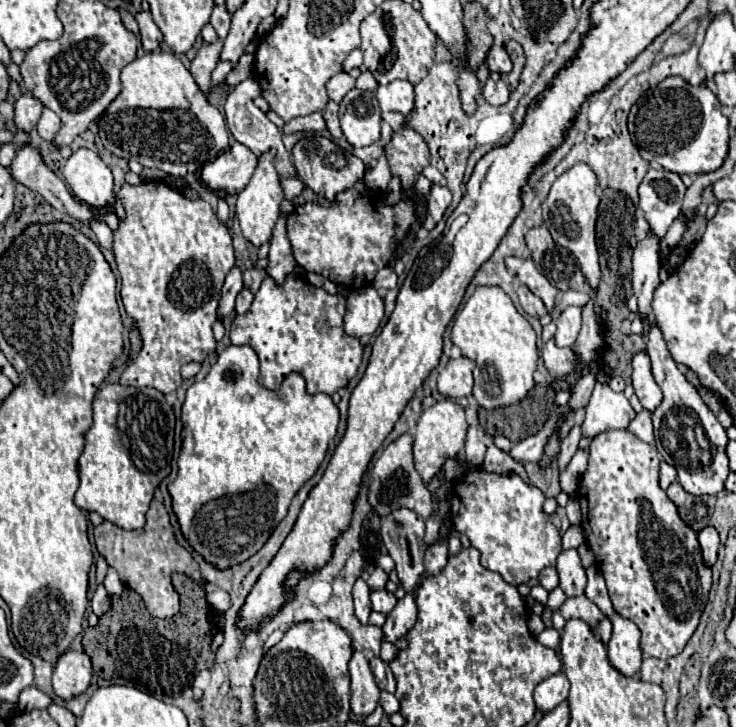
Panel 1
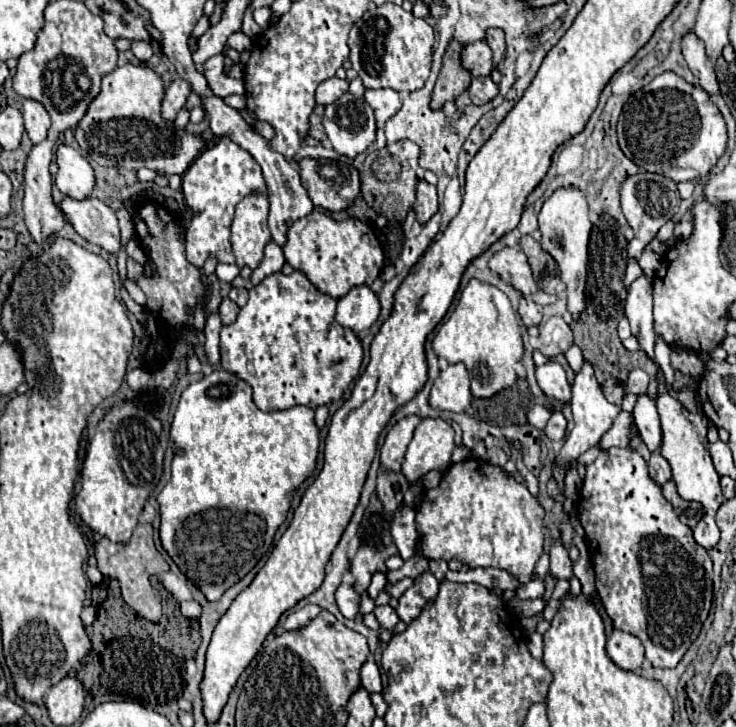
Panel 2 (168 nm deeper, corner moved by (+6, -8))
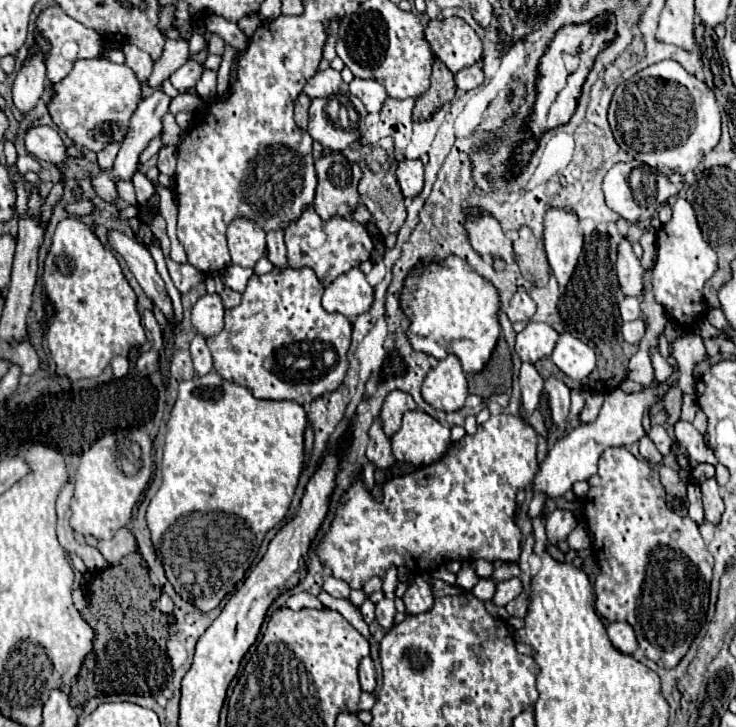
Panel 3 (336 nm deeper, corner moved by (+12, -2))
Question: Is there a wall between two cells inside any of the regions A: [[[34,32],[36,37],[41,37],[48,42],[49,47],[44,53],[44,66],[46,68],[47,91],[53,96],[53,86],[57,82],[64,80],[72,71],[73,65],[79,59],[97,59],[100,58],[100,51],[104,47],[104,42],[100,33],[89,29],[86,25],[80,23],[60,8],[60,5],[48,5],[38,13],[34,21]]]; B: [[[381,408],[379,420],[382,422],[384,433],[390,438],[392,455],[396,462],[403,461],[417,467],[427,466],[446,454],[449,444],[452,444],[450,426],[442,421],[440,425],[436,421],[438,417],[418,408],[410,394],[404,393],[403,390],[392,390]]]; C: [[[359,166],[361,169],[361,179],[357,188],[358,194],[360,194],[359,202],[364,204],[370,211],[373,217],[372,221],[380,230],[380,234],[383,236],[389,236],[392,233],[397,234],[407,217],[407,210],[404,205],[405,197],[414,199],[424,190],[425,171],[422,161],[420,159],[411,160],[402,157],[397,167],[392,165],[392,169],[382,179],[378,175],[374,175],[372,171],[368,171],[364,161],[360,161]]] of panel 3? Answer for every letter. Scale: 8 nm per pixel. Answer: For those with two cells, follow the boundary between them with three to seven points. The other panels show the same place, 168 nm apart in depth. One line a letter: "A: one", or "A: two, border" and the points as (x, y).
A: one
B: two, border (418, 409), (409, 410), (401, 418), (399, 428), (391, 435), (391, 438)
C: two, border (397, 167), (395, 177), (404, 197)

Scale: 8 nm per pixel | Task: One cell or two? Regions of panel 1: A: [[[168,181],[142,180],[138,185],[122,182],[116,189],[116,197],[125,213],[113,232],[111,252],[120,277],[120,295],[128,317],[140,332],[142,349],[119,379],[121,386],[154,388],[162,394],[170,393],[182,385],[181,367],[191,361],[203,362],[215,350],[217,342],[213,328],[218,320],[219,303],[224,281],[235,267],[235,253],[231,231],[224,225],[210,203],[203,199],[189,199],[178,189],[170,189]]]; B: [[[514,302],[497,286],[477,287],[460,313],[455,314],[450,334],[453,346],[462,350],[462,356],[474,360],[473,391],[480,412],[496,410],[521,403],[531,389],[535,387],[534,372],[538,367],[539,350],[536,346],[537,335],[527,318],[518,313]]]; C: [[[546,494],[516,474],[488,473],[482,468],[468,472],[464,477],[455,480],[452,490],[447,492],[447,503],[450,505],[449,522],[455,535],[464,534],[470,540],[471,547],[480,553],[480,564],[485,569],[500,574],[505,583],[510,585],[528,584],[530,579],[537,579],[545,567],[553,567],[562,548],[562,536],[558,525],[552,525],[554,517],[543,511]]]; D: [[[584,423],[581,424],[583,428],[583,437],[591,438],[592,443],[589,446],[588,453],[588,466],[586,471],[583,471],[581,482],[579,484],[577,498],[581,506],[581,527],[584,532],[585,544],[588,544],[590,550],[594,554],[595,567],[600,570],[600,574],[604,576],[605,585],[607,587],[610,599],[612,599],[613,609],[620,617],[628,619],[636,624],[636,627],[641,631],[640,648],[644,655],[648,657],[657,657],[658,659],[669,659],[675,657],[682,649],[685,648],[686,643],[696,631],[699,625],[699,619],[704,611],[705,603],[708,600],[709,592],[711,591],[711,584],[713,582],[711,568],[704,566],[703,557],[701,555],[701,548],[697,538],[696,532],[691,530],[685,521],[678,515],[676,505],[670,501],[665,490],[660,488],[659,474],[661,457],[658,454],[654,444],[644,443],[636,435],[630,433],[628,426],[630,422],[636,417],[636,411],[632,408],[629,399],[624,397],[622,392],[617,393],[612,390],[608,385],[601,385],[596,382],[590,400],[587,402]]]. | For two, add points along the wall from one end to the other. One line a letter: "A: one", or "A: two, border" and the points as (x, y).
A: one
B: one
C: one
D: two, border (625, 430), (606, 430), (598, 433), (592, 439)

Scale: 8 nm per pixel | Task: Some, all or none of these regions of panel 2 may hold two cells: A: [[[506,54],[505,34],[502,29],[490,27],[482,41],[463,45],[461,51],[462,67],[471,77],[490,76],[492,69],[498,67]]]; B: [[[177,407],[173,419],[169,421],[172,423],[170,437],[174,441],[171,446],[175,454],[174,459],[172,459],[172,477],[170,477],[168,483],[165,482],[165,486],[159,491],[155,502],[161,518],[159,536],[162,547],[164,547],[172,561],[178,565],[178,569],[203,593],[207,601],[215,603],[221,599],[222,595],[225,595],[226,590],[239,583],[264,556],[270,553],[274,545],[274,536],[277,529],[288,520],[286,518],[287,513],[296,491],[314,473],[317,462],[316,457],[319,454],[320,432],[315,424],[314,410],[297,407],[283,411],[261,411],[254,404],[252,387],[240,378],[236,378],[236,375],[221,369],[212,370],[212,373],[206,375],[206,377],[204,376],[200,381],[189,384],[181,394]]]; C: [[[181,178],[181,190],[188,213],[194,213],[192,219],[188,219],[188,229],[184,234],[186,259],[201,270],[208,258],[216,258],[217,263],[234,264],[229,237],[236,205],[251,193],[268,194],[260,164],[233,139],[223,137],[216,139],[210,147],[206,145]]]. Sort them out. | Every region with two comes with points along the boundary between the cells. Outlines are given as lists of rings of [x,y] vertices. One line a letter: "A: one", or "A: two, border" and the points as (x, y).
A: two, border (482, 40), (491, 50), (492, 59), (496, 66)
B: one
C: one

